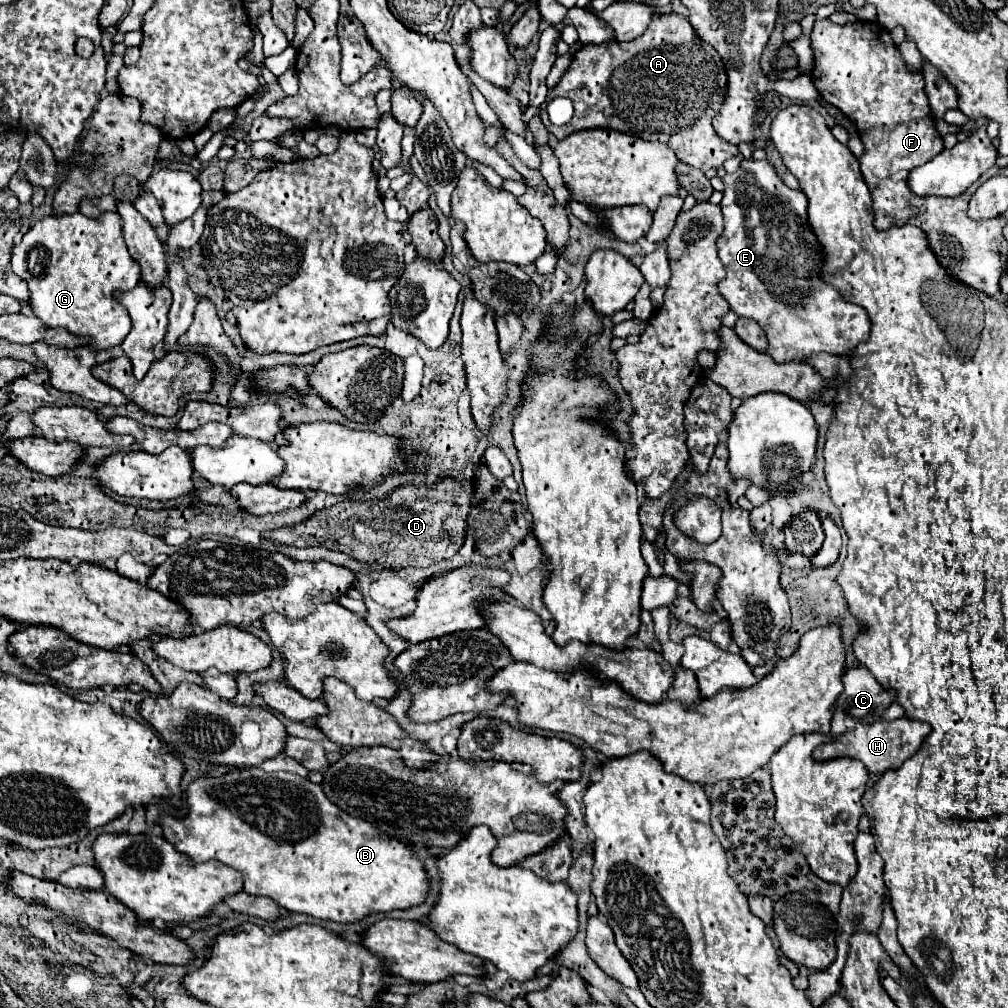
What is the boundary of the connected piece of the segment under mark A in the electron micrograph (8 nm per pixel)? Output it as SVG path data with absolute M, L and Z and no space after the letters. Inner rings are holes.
M664 12L664 14L658 14L658 18L654 18L654 22L650 22L650 28L642 36L638 36L630 42L612 40L612 42L604 42L604 44L582 46L574 54L574 60L572 60L568 72L560 78L558 86L548 90L548 96L546 96L546 104L552 102L556 96L570 98L574 102L574 118L566 126L554 126L548 120L546 104L542 106L540 118L542 118L544 128L548 132L552 132L558 140L562 140L564 136L570 136L572 132L580 132L580 130L610 128L610 130L618 130L622 134L630 134L634 138L662 142L674 150L674 154L678 156L680 162L690 164L702 172L706 172L710 168L722 170L722 164L728 158L734 158L740 154L738 146L720 138L712 126L714 116L724 106L726 92L728 92L728 72L726 72L724 60L718 56L714 46L704 42L694 32L688 18L674 14L674 12Z

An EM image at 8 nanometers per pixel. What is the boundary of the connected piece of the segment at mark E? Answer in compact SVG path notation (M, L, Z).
M742 160L740 162L740 168L734 172L734 174L726 174L724 176L724 198L720 202L720 208L724 212L724 232L720 234L720 238L716 240L716 246L718 246L718 252L720 252L720 260L726 268L726 278L718 284L720 288L720 294L722 298L730 304L730 310L736 312L740 318L750 318L750 320L756 320L762 330L766 332L768 336L768 350L766 354L770 354L774 358L774 362L804 362L806 358L810 358L812 354L818 354L818 352L830 352L830 354L838 354L838 356L850 356L858 344L866 342L868 340L868 334L870 334L870 318L868 318L868 312L862 308L862 306L856 306L852 302L848 302L840 290L836 290L832 284L828 284L822 276L822 266L824 266L824 250L812 230L812 226L808 224L808 198L798 192L798 190L790 190L788 186L784 186L784 182L778 178L776 170L768 164L768 160Z

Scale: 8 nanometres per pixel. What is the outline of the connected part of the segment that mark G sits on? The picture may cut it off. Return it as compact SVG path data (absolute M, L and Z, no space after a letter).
M106 212L100 218L88 218L84 214L64 214L46 216L36 222L22 238L22 242L12 250L12 272L28 282L30 308L50 328L64 328L74 336L90 338L88 348L94 352L110 350L120 346L130 332L130 316L122 304L114 300L114 292L126 292L138 286L140 266L130 256L124 236L122 218L118 212Z

